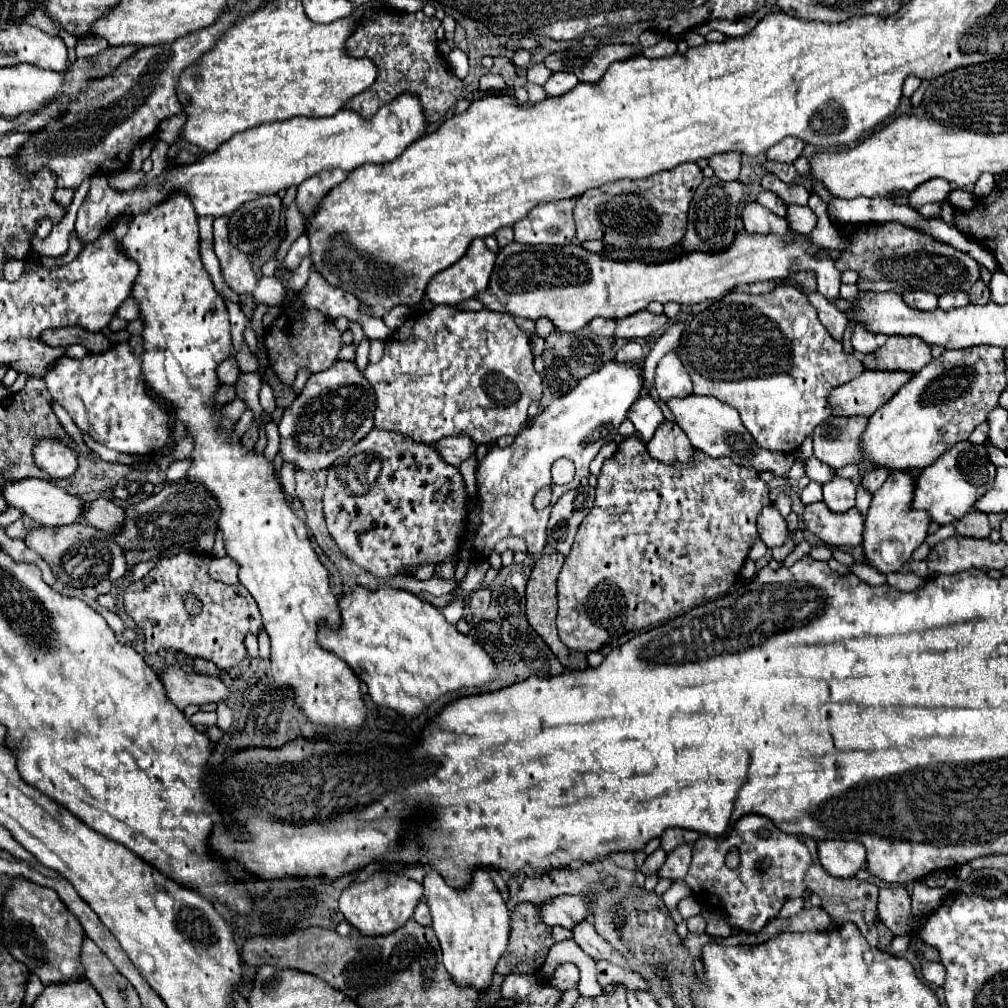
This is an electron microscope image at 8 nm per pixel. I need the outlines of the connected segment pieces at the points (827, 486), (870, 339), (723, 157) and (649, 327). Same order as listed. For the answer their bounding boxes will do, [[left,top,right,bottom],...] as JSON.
[[823,478,857,512],[851,326,887,354],[709,152,741,180],[615,310,667,340]]

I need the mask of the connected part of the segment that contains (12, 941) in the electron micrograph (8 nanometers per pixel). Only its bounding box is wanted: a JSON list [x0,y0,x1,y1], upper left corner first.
[1,878,85,986]

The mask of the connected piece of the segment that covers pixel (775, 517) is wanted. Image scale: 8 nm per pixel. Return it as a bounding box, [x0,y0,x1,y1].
[757,504,789,548]

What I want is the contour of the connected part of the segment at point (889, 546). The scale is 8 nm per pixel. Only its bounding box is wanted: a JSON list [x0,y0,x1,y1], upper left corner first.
[863,472,929,574]

